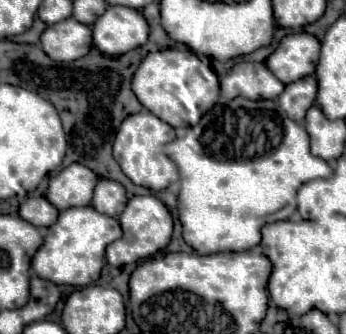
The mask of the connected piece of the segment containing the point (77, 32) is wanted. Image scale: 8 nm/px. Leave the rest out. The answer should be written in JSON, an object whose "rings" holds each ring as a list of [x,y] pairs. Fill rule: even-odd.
{"rings":[[[70,17],[46,27],[40,37],[40,45],[44,53],[54,61],[74,61],[90,51],[92,29]]]}

